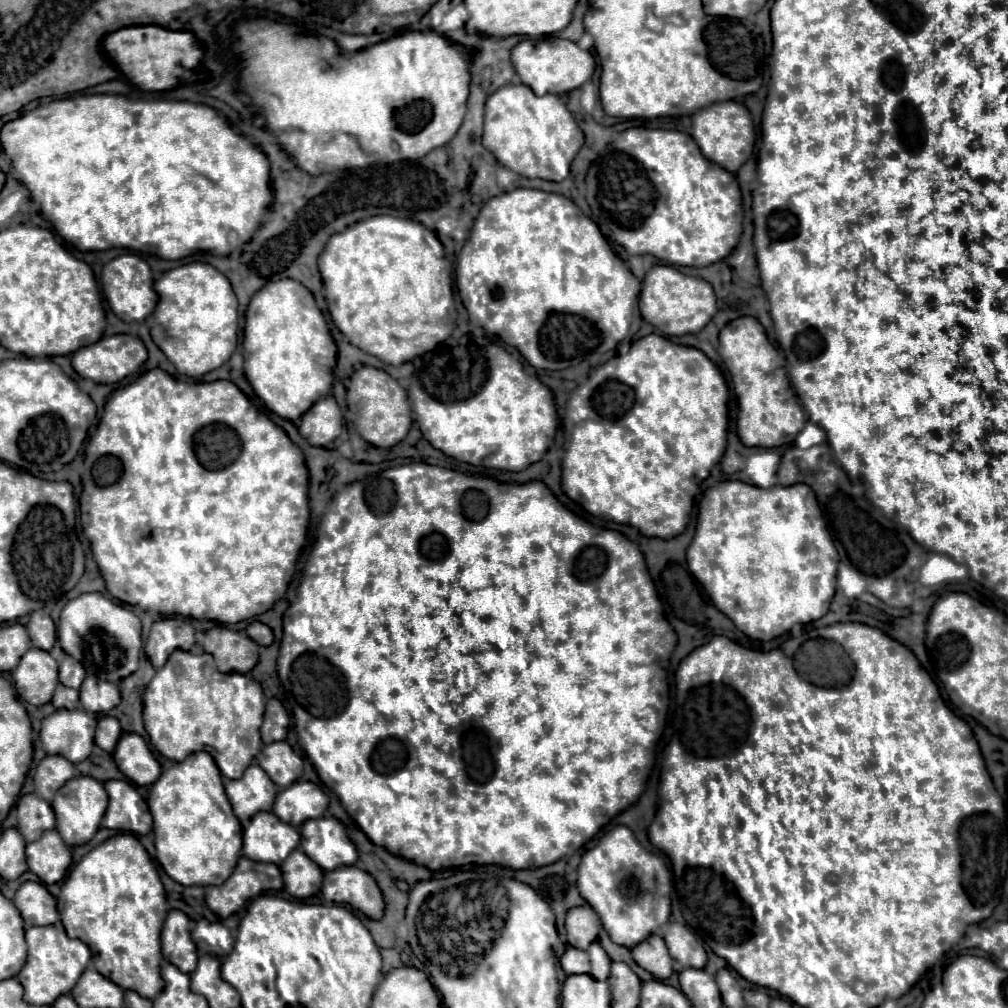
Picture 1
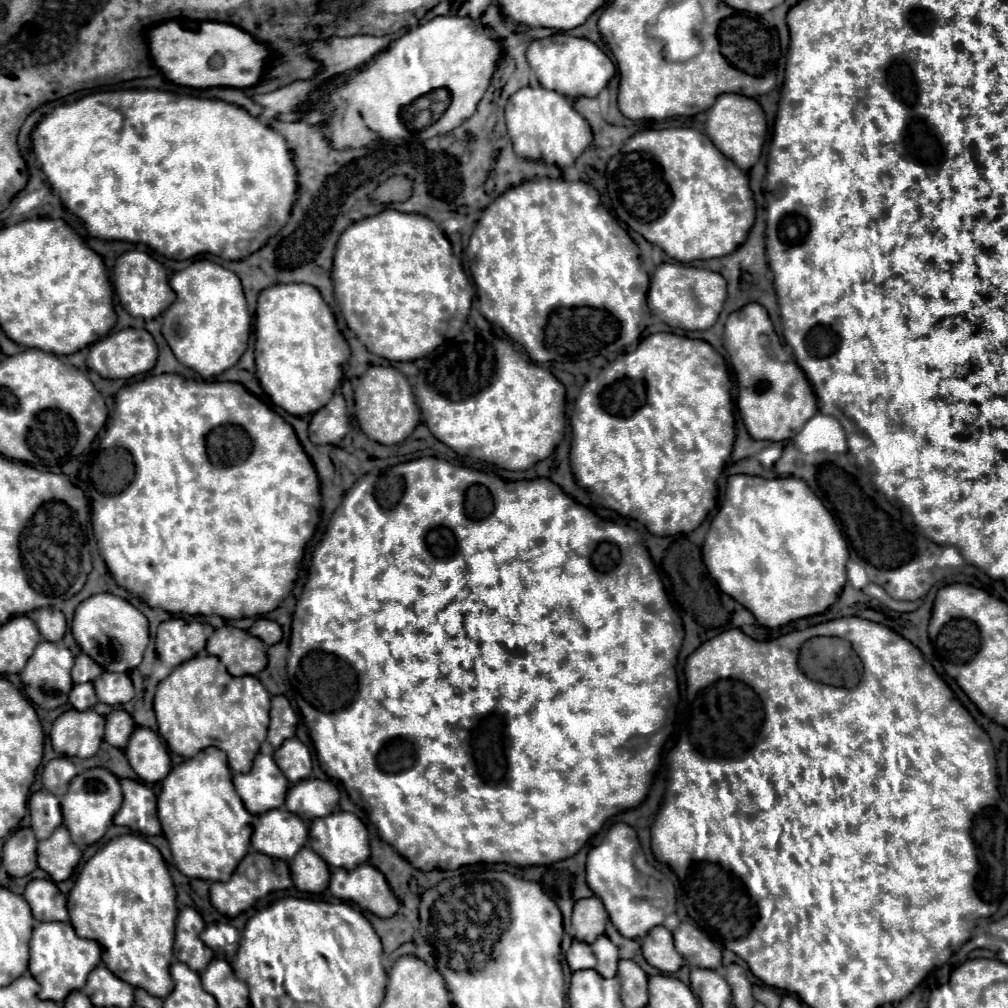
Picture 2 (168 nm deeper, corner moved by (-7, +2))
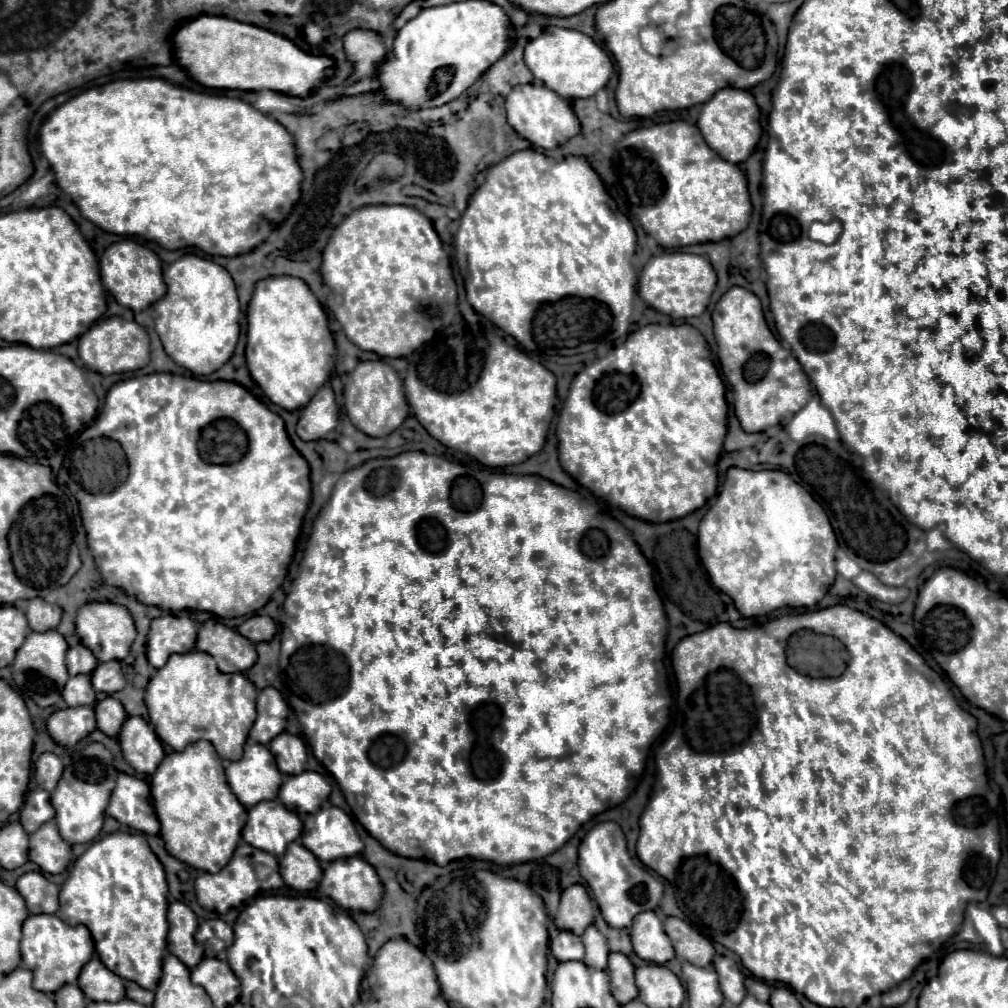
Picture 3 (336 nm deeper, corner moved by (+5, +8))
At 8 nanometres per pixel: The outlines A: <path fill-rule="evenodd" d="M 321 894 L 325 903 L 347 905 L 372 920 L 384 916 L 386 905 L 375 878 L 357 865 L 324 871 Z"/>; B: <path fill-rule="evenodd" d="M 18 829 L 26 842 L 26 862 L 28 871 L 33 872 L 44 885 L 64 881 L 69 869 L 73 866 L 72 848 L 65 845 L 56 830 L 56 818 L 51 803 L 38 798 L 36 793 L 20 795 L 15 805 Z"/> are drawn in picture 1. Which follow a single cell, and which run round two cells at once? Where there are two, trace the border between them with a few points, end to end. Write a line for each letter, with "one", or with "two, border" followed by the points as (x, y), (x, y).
A: one
B: two, border (55, 829), (47, 829), (38, 838), (27, 844)

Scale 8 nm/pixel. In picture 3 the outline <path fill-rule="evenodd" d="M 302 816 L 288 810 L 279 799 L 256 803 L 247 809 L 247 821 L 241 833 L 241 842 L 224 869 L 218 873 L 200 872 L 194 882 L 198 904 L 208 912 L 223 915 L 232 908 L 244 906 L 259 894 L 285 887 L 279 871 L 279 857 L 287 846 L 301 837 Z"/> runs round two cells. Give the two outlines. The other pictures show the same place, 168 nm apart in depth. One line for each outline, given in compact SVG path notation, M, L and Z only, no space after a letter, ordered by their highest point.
M279 799L256 803L247 809L247 821L241 839L249 846L281 857L287 846L301 837L302 816L288 810Z
M241 840L234 855L224 869L218 873L200 872L194 882L194 891L198 904L208 912L223 915L232 908L244 906L259 894L266 894L285 887L279 871L279 859L274 854L249 846Z

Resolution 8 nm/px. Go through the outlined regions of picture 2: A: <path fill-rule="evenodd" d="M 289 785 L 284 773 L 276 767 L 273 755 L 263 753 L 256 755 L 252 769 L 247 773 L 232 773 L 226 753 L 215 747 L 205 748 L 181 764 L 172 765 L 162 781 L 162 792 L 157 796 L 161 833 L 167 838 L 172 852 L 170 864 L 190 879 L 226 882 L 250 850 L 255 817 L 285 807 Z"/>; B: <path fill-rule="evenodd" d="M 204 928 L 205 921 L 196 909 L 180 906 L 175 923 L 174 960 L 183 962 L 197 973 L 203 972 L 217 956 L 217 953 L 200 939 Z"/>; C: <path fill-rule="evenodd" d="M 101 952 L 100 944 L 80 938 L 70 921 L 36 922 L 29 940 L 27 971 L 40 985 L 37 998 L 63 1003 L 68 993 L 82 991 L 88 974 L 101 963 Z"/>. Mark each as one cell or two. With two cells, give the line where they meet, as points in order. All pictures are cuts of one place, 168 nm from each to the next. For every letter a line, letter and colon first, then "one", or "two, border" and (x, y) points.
A: two, border (233, 773), (232, 784), (236, 795), (243, 805), (255, 816)
B: one
C: one

